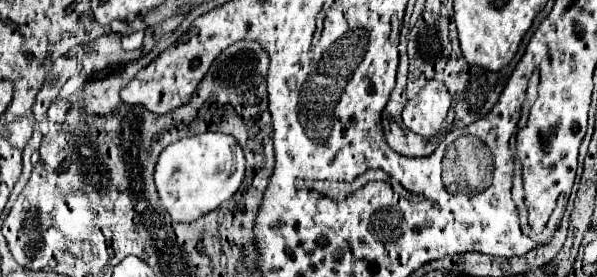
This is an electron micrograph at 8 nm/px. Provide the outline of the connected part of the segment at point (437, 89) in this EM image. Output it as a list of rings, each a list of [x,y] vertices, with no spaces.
[[[431,80],[403,108],[403,124],[419,136],[435,136],[447,118],[451,96],[441,80]]]

